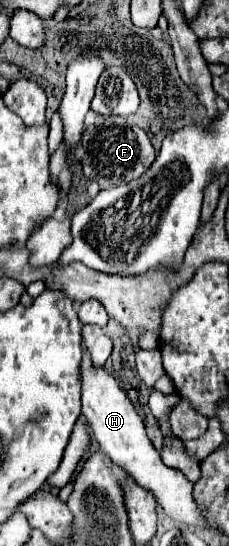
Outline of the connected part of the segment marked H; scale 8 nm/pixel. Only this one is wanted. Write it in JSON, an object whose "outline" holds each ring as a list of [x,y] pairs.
{"outline":[[[83,347],[83,359],[79,367],[79,381],[81,381],[81,413],[89,421],[89,427],[93,429],[93,435],[97,437],[101,449],[119,465],[123,467],[143,489],[149,489],[157,503],[163,507],[167,517],[185,523],[189,527],[209,527],[211,525],[203,519],[201,505],[193,499],[193,483],[187,481],[179,471],[169,469],[155,447],[151,445],[143,419],[137,415],[133,403],[129,401],[127,393],[119,387],[115,377],[105,367],[95,367],[91,363],[89,353]]]}

